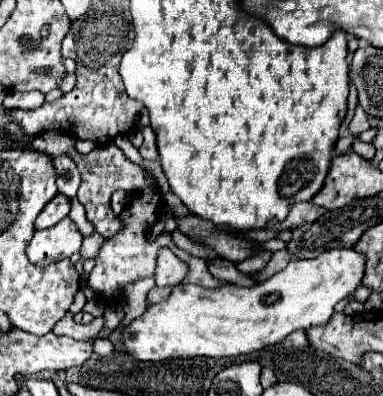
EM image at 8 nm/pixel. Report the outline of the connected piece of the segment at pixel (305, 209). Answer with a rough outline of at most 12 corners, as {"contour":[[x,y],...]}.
{"contour":[[295,203],[285,221],[267,223],[267,229],[287,231],[317,221],[325,209],[313,203]]}

